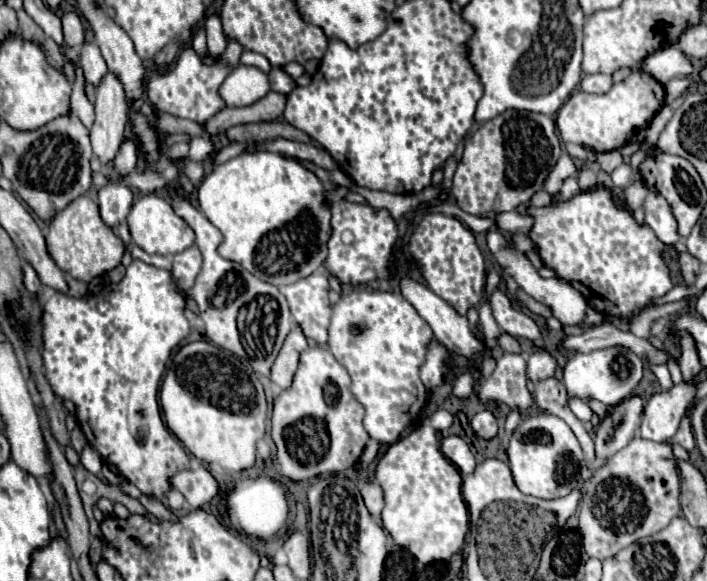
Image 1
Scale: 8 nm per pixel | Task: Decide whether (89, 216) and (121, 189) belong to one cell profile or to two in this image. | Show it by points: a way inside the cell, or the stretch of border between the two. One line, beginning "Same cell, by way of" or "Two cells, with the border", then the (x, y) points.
Two cells, with the border (95, 198), (100, 211), (100, 216), (102, 217), (104, 224), (106, 224), (108, 228), (111, 228), (113, 231), (116, 232)

